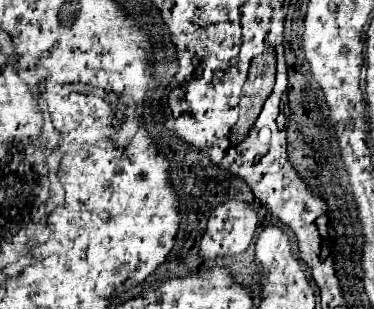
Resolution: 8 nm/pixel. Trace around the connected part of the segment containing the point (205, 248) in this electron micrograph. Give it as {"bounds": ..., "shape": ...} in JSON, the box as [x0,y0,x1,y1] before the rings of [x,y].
{"bounds":[200,200,258,260],"shape":[[[226,200],[216,206],[200,242],[200,258],[216,260],[240,256],[252,242],[258,224],[256,210],[240,200]]]}

